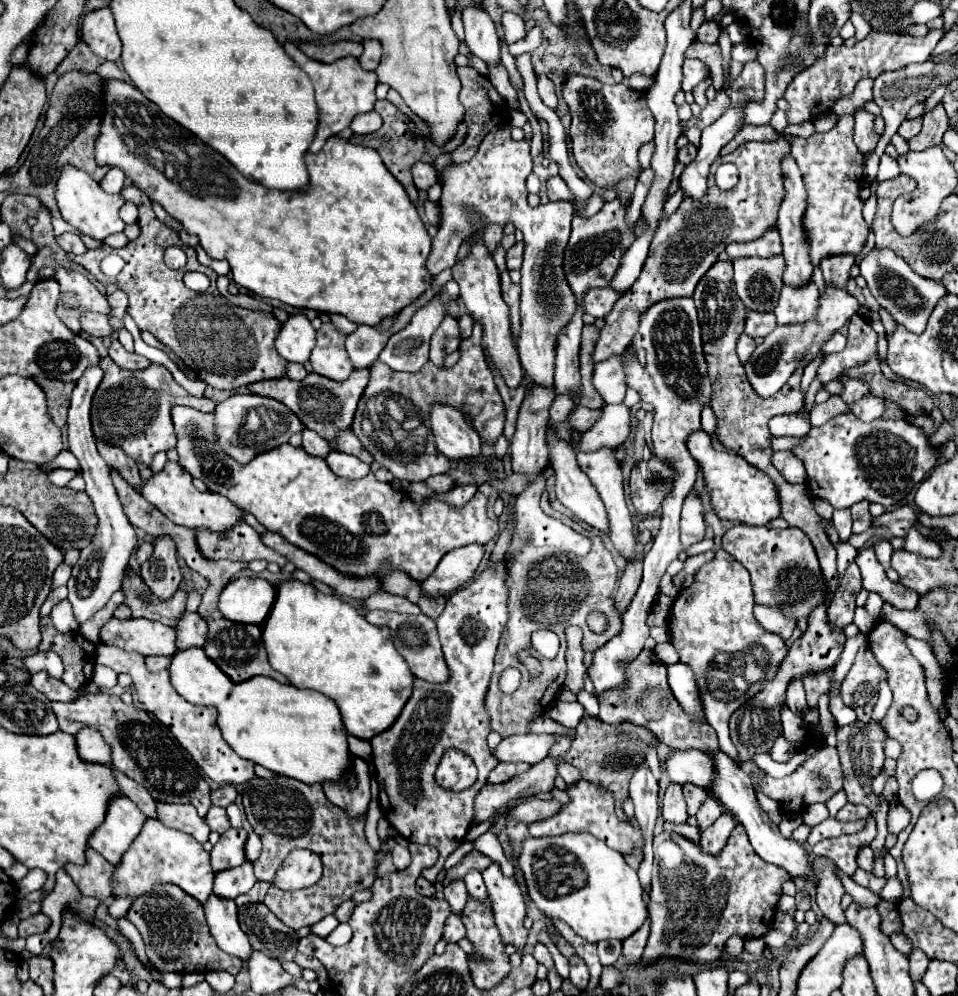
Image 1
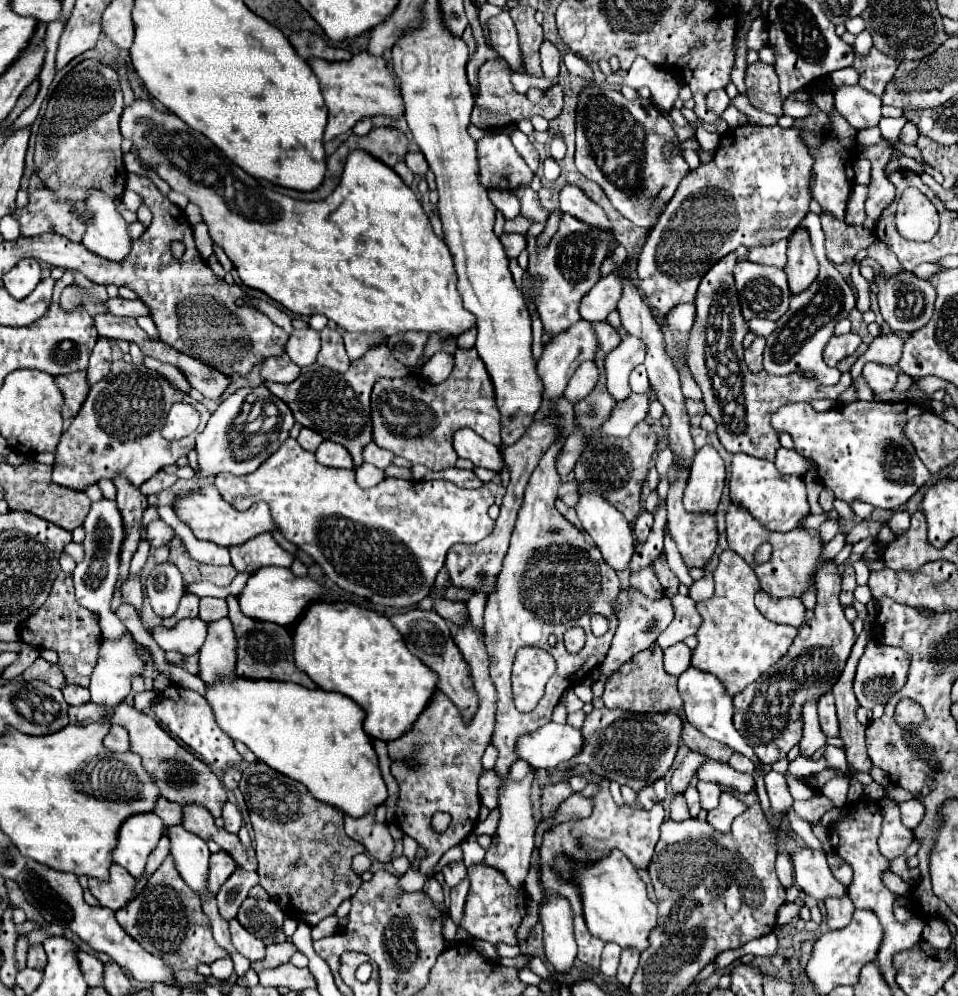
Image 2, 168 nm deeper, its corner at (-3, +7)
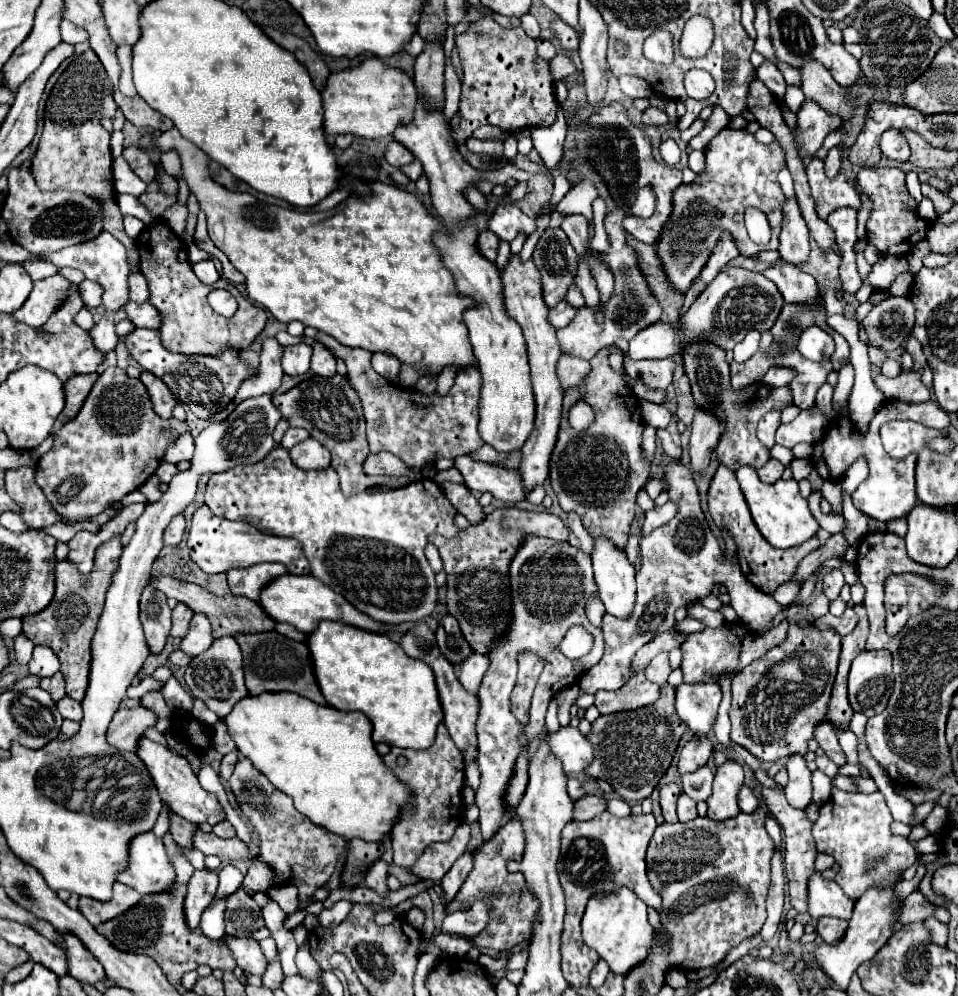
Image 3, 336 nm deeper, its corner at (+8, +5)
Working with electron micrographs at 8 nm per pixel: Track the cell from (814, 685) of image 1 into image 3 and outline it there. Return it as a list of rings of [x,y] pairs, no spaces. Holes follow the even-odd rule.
[[[824,720],[824,724],[820,724],[820,728],[816,728],[814,738],[818,740],[820,748],[826,752],[826,756],[828,756],[832,762],[836,762],[838,766],[846,764],[846,758],[844,758],[844,752],[842,752],[842,748],[840,748],[840,744],[838,744],[836,732],[834,732],[834,728],[832,728],[832,724],[830,724],[828,720]]]

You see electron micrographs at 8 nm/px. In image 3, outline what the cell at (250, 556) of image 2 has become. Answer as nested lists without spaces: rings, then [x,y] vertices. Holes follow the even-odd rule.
[[[256,564],[252,568],[232,568],[232,572],[226,572],[228,586],[232,594],[242,594],[250,600],[258,600],[258,592],[276,576],[286,574],[288,570],[284,564]]]

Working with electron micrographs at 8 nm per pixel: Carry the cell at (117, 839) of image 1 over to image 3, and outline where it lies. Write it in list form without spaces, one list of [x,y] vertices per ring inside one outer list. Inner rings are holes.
[[[144,832],[134,836],[128,848],[128,868],[120,872],[118,882],[140,894],[154,894],[170,888],[174,870],[162,840],[158,840],[152,832]]]

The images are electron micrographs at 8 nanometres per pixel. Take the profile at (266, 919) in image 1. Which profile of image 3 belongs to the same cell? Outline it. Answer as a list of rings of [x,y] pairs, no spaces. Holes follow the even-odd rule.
[[[238,888],[234,894],[228,896],[226,934],[252,936],[260,928],[264,928],[260,906],[250,898],[250,894],[244,888]]]

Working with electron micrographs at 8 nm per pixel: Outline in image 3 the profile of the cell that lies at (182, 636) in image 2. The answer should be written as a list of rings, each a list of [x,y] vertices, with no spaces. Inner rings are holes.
[[[194,614],[190,628],[188,628],[188,634],[182,638],[180,650],[194,658],[194,656],[202,654],[212,644],[212,640],[214,638],[212,638],[212,628],[210,628],[208,618],[202,614]]]

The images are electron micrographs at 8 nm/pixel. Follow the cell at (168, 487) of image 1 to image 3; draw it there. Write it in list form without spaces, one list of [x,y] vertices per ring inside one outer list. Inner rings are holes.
[[[200,506],[194,512],[194,524],[188,534],[188,550],[190,558],[208,574],[226,572],[230,568],[246,568],[258,562],[282,562],[290,574],[310,574],[310,564],[294,538],[272,536],[252,528],[252,524],[244,520],[224,520],[214,516],[208,506]]]

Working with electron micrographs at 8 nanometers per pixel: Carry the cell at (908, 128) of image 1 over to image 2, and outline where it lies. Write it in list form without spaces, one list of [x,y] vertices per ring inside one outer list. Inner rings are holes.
[[[907,122],[907,124],[903,126],[903,130],[901,130],[899,140],[901,140],[903,144],[915,144],[915,142],[917,142],[917,138],[919,138],[917,128],[915,128],[915,126],[911,126],[911,122]]]

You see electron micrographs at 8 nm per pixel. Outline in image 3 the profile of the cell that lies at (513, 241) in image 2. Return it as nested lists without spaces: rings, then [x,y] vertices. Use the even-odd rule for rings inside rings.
[[[490,230],[480,232],[480,236],[478,236],[478,250],[480,250],[480,254],[484,254],[490,262],[494,262],[496,256],[498,256],[498,244],[500,244],[500,238],[498,238],[494,232],[490,232]]]

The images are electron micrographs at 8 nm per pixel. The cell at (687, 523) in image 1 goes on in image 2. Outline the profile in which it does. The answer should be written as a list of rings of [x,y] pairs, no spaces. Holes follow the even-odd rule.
[[[713,446],[697,450],[691,466],[691,476],[683,496],[683,504],[691,512],[717,510],[725,486],[725,464]]]

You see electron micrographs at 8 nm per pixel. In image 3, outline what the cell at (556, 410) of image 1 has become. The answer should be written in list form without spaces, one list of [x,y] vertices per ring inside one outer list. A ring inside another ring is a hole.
[[[562,354],[556,364],[556,372],[558,372],[558,380],[560,380],[562,388],[570,390],[570,388],[576,388],[580,384],[580,380],[584,380],[588,376],[590,362]]]

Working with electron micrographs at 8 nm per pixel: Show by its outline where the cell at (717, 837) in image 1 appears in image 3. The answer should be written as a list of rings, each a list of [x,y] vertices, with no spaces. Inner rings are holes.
[[[728,760],[722,766],[718,766],[712,786],[712,796],[706,800],[708,804],[708,818],[710,820],[728,820],[736,814],[740,814],[740,808],[736,804],[736,794],[744,782],[744,770],[740,762]]]

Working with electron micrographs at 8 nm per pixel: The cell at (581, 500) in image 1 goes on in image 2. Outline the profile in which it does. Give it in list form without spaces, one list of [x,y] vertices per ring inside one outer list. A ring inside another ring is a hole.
[[[581,494],[581,500],[577,504],[577,514],[585,532],[593,538],[595,546],[601,550],[601,556],[609,564],[609,568],[613,568],[615,572],[627,570],[635,554],[635,538],[633,538],[631,524],[623,518],[623,514],[619,514],[619,510],[615,510],[605,498],[593,494]]]

